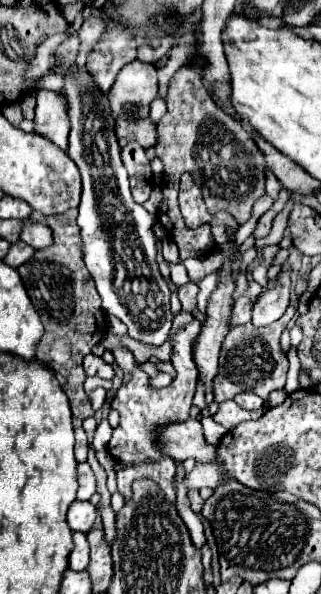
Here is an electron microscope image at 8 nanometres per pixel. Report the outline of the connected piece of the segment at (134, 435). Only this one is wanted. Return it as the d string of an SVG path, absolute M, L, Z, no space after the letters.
M192 322L188 326L182 326L176 336L174 336L174 352L172 352L172 364L176 368L176 378L168 388L152 388L148 374L142 370L142 364L138 364L132 356L132 352L128 348L114 348L114 358L116 364L122 368L122 372L130 378L128 382L124 382L114 400L112 400L112 408L120 412L120 424L118 428L114 428L112 440L108 444L108 452L120 460L124 464L124 468L120 468L116 472L118 478L118 492L124 496L124 502L132 500L132 484L140 478L150 478L154 480L160 490L164 492L164 498L174 504L176 502L176 490L172 488L172 476L176 472L176 464L174 458L170 458L164 450L162 444L158 442L158 436L162 434L162 430L166 430L170 424L176 422L186 422L190 418L190 406L192 406L192 398L196 392L196 380L198 380L198 368L192 360L192 350L190 344L192 340L198 336L200 332L200 322Z

